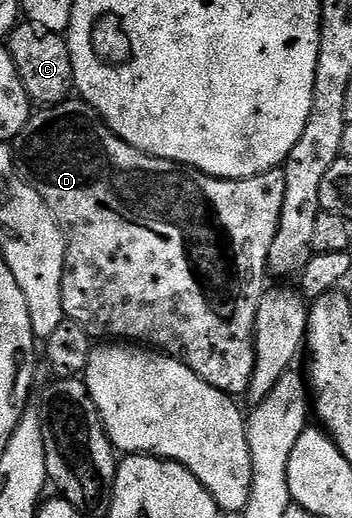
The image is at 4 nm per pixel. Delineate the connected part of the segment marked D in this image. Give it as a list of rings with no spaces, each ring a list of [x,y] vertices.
[[[69,98],[61,104],[41,107],[29,115],[26,126],[18,137],[18,160],[32,187],[56,216],[60,229],[64,231],[64,239],[68,241],[62,274],[62,310],[65,317],[78,322],[78,326],[82,326],[82,330],[86,330],[86,334],[93,338],[104,336],[100,338],[111,338],[116,342],[135,342],[137,345],[162,352],[165,356],[179,357],[186,366],[190,366],[190,370],[194,370],[194,374],[198,374],[198,378],[202,378],[210,386],[222,390],[227,396],[243,397],[254,374],[254,326],[258,302],[266,291],[264,276],[269,275],[270,244],[278,234],[282,202],[286,198],[283,167],[259,172],[249,180],[219,180],[216,176],[207,176],[204,172],[197,172],[195,168],[185,168],[183,164],[175,164],[172,160],[154,158],[142,150],[134,150],[134,146],[111,132],[103,118],[79,98]]]

